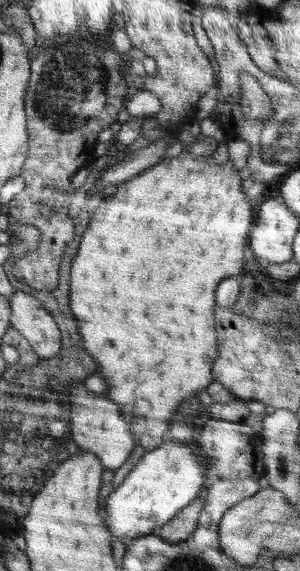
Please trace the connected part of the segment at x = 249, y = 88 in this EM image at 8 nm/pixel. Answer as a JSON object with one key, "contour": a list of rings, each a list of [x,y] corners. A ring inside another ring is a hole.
{"contour":[[[240,72],[241,92],[240,109],[251,120],[263,120],[272,117],[274,106],[270,104],[270,98],[264,94],[260,84],[246,72]]]}

